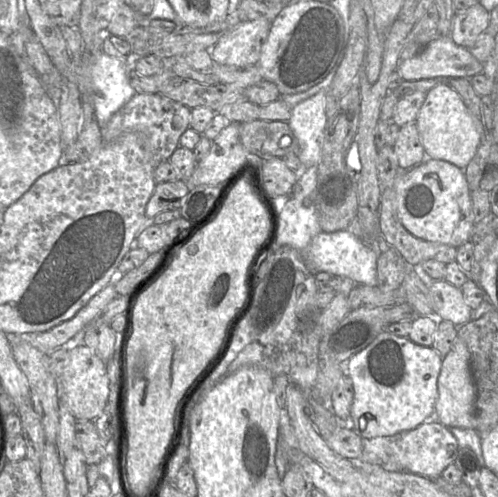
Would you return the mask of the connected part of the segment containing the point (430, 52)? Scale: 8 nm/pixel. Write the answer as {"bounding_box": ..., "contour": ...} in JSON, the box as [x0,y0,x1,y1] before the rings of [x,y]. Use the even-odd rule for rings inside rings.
{"bounding_box":[397,35,482,81],"contour":[[[449,35],[436,38],[414,57],[400,61],[397,73],[405,81],[426,79],[471,78],[482,73],[482,63],[476,60],[467,48],[457,45]]]}

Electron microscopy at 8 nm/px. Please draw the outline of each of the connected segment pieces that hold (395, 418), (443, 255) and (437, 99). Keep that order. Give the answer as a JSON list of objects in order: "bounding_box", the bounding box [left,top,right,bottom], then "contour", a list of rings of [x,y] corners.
[{"bounding_box":[347,331,443,438],"contour":[[[386,331],[347,361],[347,374],[353,383],[354,398],[350,427],[361,438],[392,436],[423,424],[435,411],[437,381],[443,356],[432,347],[412,342]]]},{"bounding_box":[379,183,457,266],"contour":[[[393,183],[382,191],[379,229],[385,241],[405,260],[409,266],[416,266],[427,260],[444,264],[456,260],[457,248],[434,244],[413,236],[398,219],[396,212],[396,191]]]},{"bounding_box":[415,83,480,169],"contour":[[[440,83],[426,93],[415,125],[427,158],[446,161],[465,169],[477,152],[480,135],[461,96],[449,84]]]}]

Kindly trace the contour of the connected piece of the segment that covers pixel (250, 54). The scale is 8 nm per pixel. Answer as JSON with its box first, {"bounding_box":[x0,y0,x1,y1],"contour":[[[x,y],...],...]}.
{"bounding_box":[209,19,271,66],"contour":[[[271,19],[240,21],[225,32],[209,49],[214,63],[229,66],[256,65]]]}

